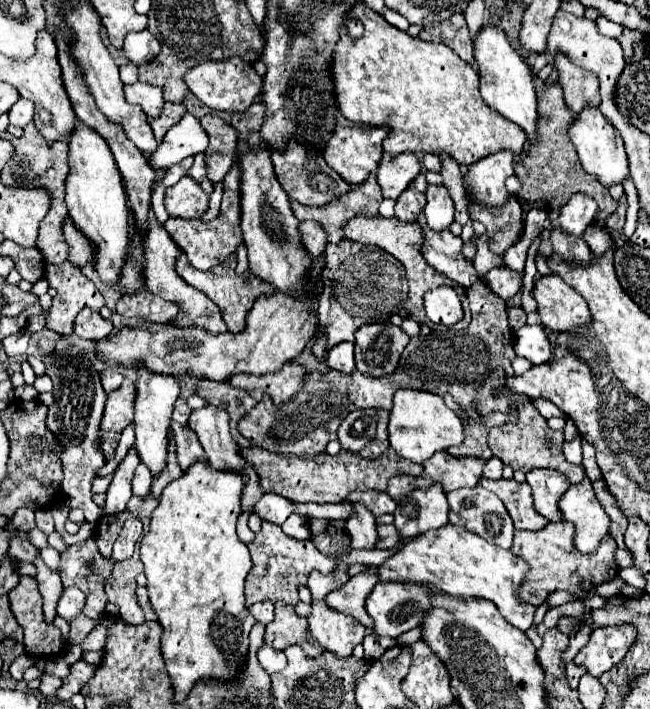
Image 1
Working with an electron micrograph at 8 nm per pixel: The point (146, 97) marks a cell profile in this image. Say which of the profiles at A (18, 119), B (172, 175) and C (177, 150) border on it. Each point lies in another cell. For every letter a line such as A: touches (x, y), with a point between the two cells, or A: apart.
A: apart
B: apart
C: apart

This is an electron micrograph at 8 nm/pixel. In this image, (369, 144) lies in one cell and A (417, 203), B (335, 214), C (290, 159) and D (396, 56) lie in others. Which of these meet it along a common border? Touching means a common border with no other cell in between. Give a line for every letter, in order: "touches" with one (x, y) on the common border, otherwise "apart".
A: apart
B: touches (362, 180)
C: touches (334, 170)
D: touches (378, 126)

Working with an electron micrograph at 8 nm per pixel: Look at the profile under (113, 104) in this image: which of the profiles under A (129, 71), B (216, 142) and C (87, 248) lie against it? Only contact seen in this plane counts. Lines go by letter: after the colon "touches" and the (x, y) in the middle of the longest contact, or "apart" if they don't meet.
A: touches (119, 77)
B: apart
C: apart

